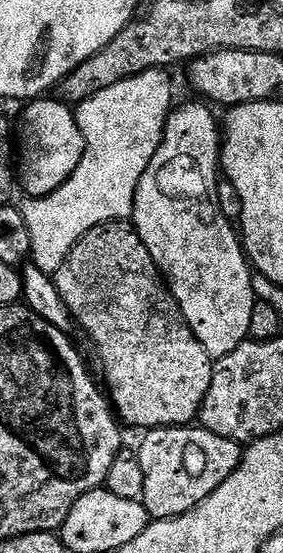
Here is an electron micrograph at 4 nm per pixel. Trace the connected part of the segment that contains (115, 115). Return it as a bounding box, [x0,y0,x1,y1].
[22,69,174,276]

